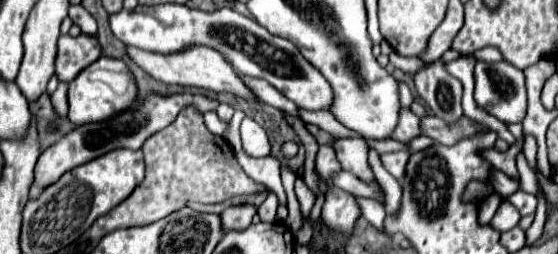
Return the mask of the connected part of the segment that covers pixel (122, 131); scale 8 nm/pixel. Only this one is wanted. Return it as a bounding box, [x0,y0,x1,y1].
[29,91,219,199]

